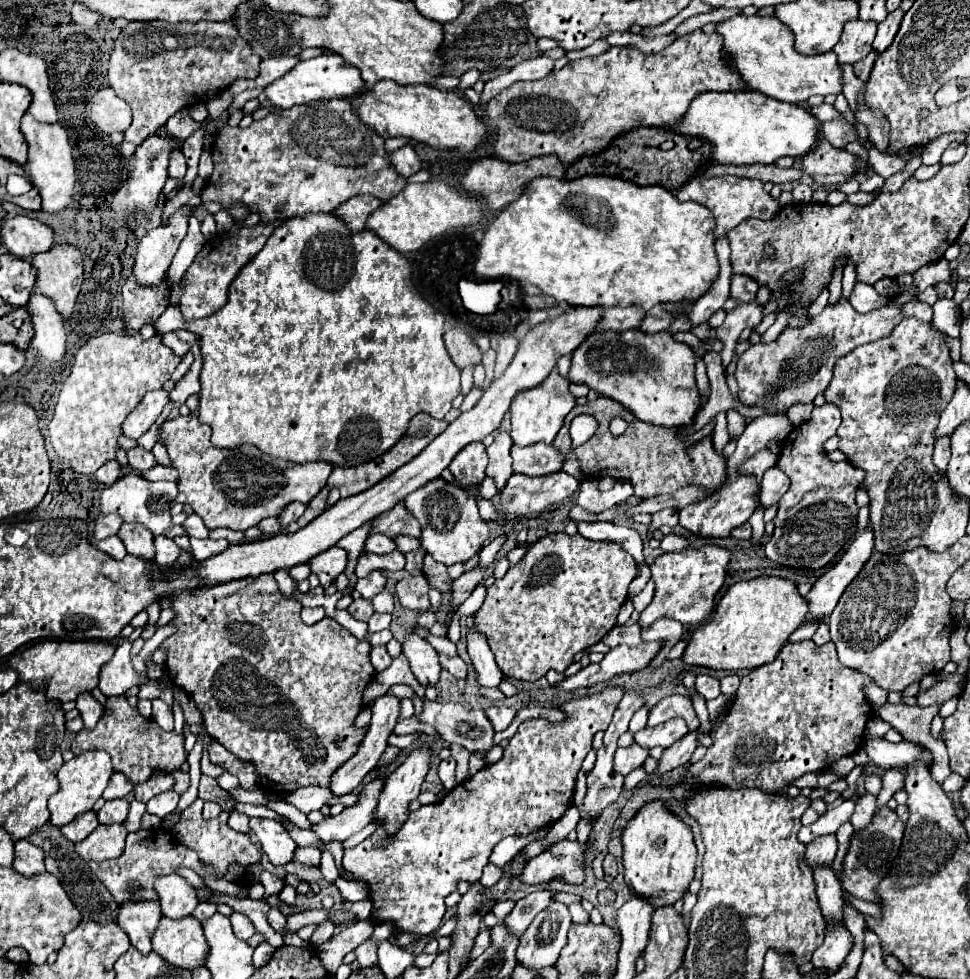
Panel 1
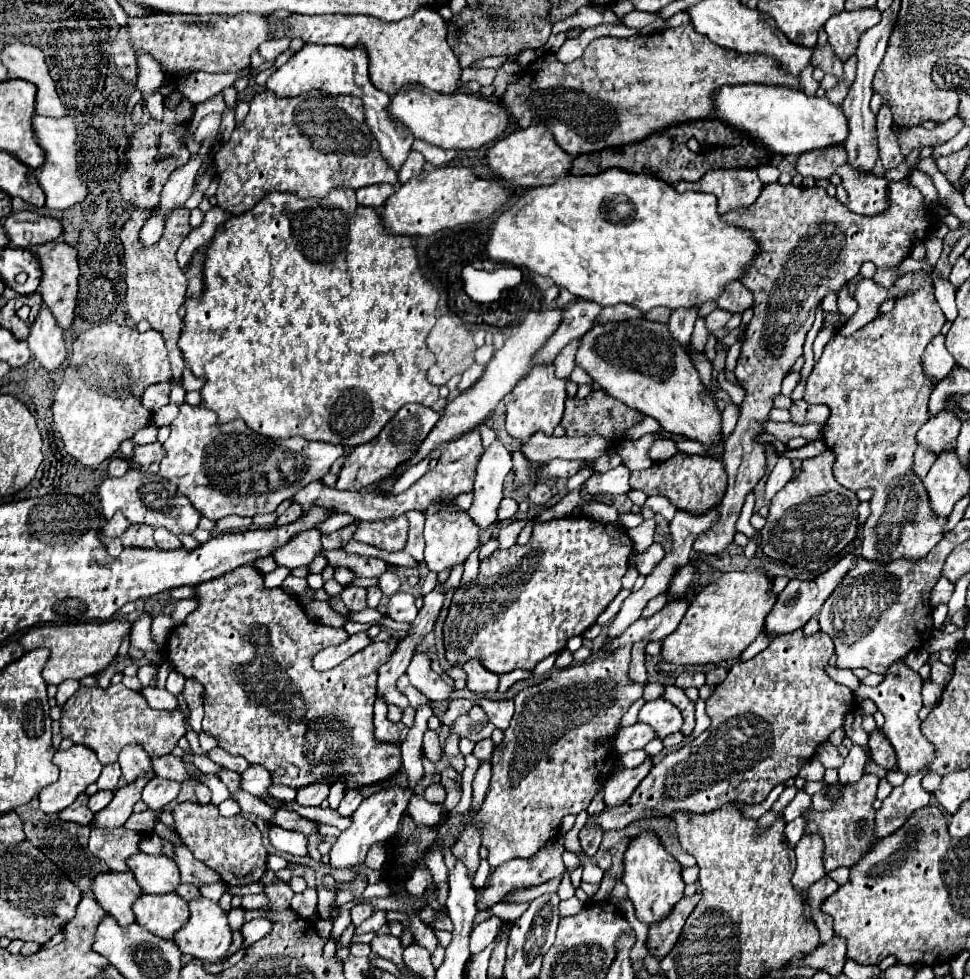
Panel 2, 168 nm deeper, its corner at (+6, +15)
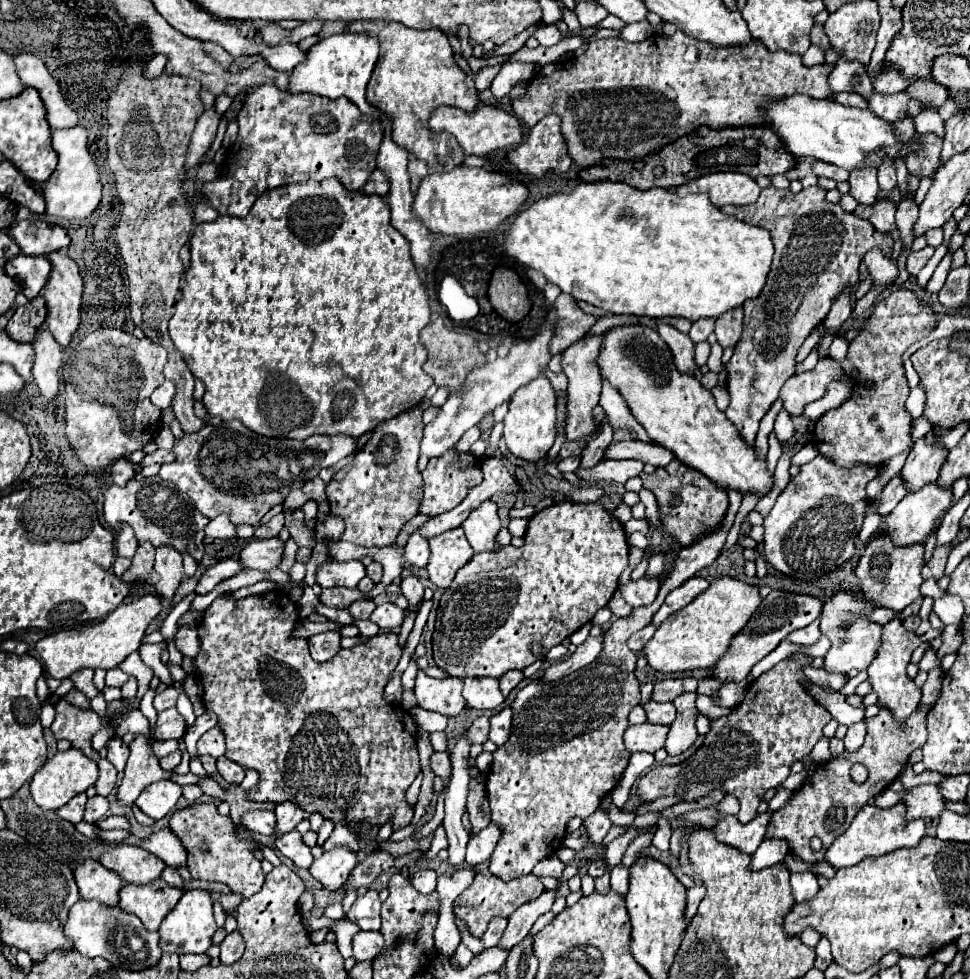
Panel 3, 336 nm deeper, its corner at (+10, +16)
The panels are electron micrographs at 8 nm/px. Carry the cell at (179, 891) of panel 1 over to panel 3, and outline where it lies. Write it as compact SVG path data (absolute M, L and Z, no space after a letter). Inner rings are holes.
M126 842L110 846L100 856L100 864L116 872L124 882L130 882L130 884L148 884L160 878L162 870L166 868L160 862L160 858L152 856L140 846L130 846Z

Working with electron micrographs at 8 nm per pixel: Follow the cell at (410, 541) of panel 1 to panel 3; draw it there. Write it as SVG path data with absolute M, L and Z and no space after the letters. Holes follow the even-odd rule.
M456 450L446 452L446 456L432 458L428 462L426 470L422 472L422 478L424 478L424 498L422 498L422 504L420 504L420 512L426 514L426 516L438 516L442 512L452 510L454 506L458 506L466 498L468 490L482 482L482 470L476 468L476 466L478 464L476 464L476 460L470 454L462 454L460 456ZM464 466L472 466L472 468L464 468Z

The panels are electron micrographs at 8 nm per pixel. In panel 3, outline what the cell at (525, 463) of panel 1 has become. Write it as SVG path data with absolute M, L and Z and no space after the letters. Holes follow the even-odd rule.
M630 440L630 442L618 442L606 448L606 456L608 458L634 458L640 460L644 464L652 464L656 468L670 464L670 460L674 458L674 452L670 452L668 448L650 444L650 442L640 442L640 440Z

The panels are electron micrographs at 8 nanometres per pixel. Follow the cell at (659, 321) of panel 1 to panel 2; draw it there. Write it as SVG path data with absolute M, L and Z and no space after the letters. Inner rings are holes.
M614 305L614 307L604 307L604 311L598 315L596 323L606 323L606 321L626 321L626 319L640 319L644 313L640 309L632 309L630 305Z

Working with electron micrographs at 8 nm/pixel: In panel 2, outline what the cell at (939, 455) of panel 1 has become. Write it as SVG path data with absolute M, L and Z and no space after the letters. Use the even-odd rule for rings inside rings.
M918 447L916 453L914 453L914 473L924 477L934 461L936 461L936 457L932 457L932 453L928 453L928 449Z

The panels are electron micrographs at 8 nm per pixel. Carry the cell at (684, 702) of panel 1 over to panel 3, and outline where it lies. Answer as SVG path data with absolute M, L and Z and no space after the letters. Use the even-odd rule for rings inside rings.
M696 692L694 694L684 694L684 696L678 696L672 702L676 706L678 714L676 714L676 720L670 726L670 734L668 734L668 740L666 740L668 756L678 756L678 754L686 752L698 738L696 696L698 696Z

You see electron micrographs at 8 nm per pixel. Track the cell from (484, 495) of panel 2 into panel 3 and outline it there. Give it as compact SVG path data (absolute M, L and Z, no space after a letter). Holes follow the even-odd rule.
M486 500L464 520L462 528L474 552L498 552L502 548L496 542L496 534L500 532L500 518L496 510L498 506L492 500Z

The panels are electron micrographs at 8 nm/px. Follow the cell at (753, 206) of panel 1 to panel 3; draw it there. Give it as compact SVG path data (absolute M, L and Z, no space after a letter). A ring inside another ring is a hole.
M716 172L716 174L706 174L698 180L692 180L684 186L678 186L676 194L678 196L708 194L710 202L716 208L722 208L726 204L746 206L758 200L760 186L756 184L754 178L742 176L738 172Z

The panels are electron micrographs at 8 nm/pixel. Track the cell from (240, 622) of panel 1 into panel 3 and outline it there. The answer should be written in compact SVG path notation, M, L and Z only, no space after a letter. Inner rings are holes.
M274 590L268 592L264 596L248 596L242 600L234 600L232 594L220 596L218 600L212 602L212 606L204 612L202 622L198 626L198 636L202 642L202 650L200 654L194 658L194 666L204 682L204 704L208 710L218 714L218 728L224 732L226 736L226 758L240 764L242 768L254 768L260 774L260 780L254 788L246 790L246 798L252 802L272 802L272 804L282 804L282 802L294 802L296 806L304 808L306 812L318 812L322 814L326 820L342 822L346 826L352 824L370 824L370 826L384 826L386 822L392 824L392 830L400 830L404 826L408 826L412 822L414 810L412 806L406 802L406 790L408 786L414 782L416 774L420 772L420 762L418 762L418 750L416 750L416 722L412 720L412 716L408 716L408 712L404 708L394 708L392 704L388 704L382 694L384 694L384 686L390 680L400 656L402 656L402 648L398 646L398 636L396 634L378 634L374 636L368 644L356 644L352 648L342 650L342 654L336 654L332 660L328 662L314 662L308 654L308 642L302 638L292 638L290 632L294 628L298 620L298 608L294 606L292 600L288 600L286 592Z

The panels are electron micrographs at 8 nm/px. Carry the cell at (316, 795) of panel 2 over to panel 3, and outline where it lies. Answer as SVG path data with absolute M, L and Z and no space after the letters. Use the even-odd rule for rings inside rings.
M288 802L286 804L278 804L274 814L276 814L276 832L274 832L276 838L286 834L286 832L292 832L302 820L306 820L310 816L308 812L304 812L296 804L288 804Z

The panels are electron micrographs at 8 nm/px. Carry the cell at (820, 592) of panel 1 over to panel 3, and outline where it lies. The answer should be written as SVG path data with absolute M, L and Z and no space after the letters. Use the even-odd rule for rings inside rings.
M772 590L756 608L756 612L750 616L748 624L732 638L728 652L724 652L724 656L710 668L708 676L716 678L720 684L742 682L750 674L756 662L760 662L766 654L770 654L790 632L814 622L820 616L820 612L822 612L822 604L814 596L800 596L782 590Z

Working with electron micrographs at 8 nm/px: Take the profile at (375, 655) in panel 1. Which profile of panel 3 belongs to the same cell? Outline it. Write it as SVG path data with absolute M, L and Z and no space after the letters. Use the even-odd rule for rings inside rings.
M332 630L316 634L316 636L308 638L308 646L310 646L310 654L316 662L330 660L340 650L340 634L332 632Z

